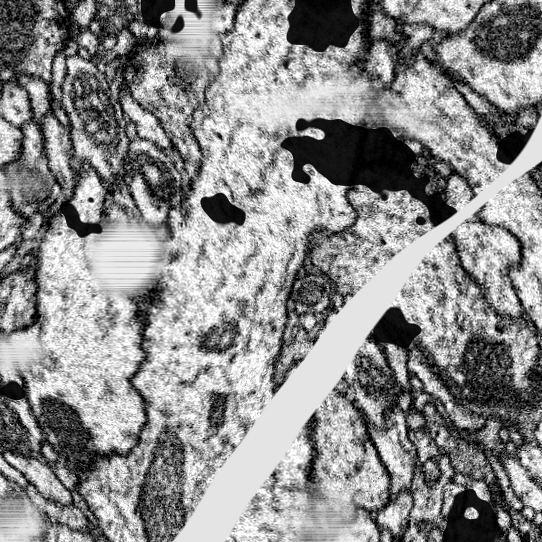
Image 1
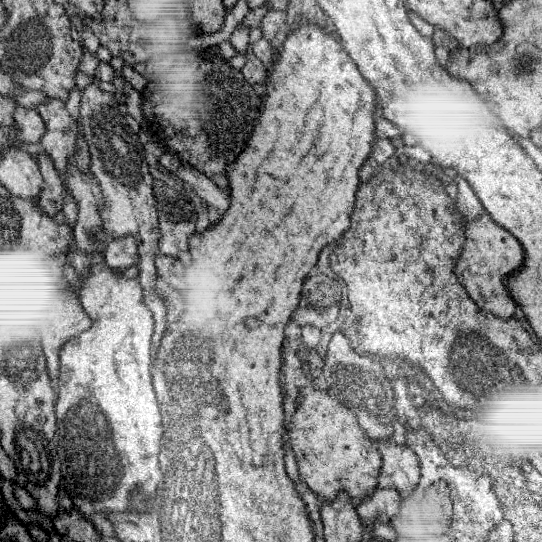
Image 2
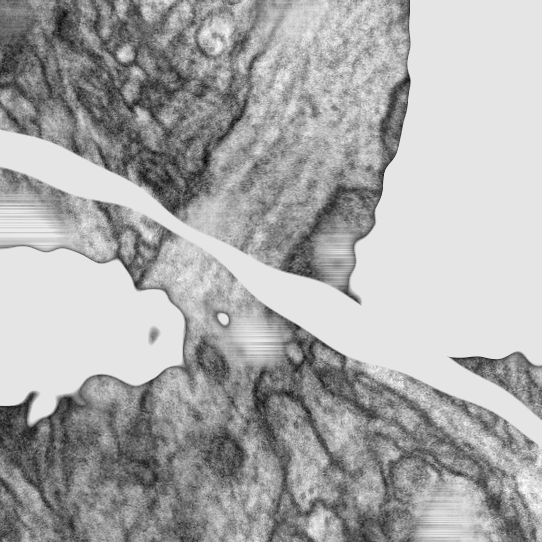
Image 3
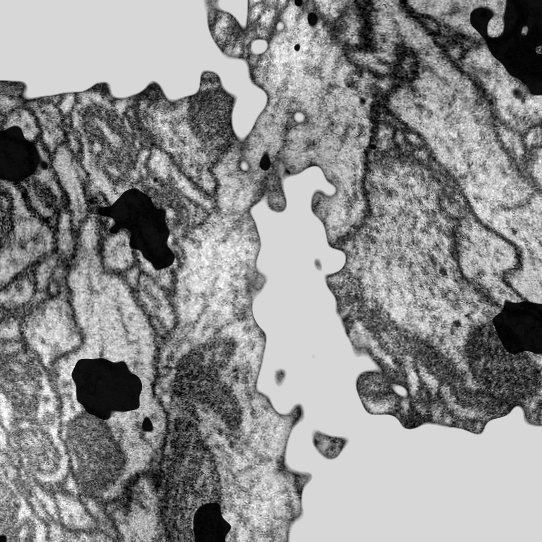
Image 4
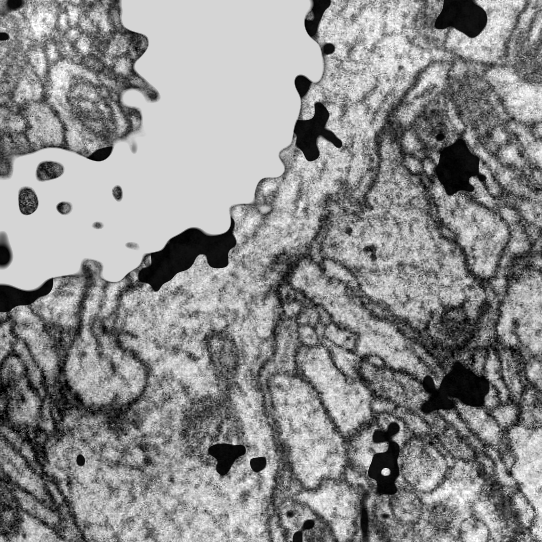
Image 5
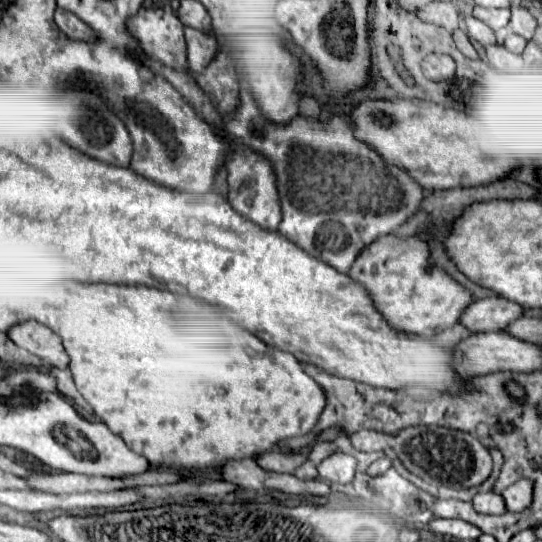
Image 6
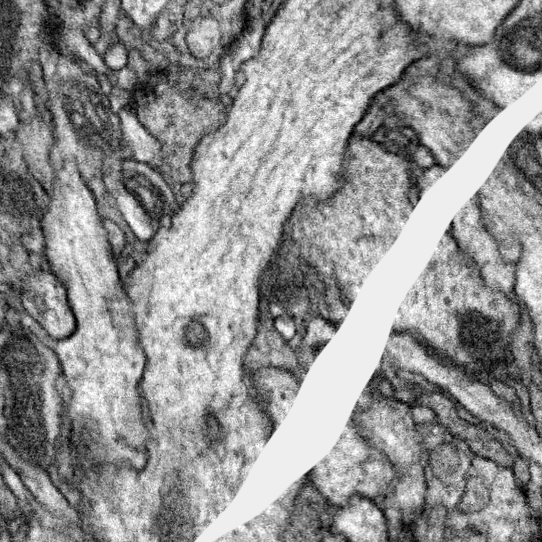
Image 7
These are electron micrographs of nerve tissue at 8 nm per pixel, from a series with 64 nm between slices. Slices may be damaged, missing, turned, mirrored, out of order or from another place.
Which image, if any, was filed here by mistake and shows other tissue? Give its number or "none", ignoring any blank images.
6

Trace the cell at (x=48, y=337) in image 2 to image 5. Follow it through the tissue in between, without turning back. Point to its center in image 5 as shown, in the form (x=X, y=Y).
(x=57, y=297)

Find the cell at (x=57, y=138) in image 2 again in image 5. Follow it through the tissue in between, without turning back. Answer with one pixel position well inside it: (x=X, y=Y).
(x=29, y=88)

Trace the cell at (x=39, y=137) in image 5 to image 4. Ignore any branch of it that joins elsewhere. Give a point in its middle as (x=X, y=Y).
(x=72, y=179)

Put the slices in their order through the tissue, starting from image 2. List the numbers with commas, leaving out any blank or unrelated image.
2, 4, 1, 7, 3, 5

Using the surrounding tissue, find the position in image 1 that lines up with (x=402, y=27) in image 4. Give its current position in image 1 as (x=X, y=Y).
(x=382, y=28)

